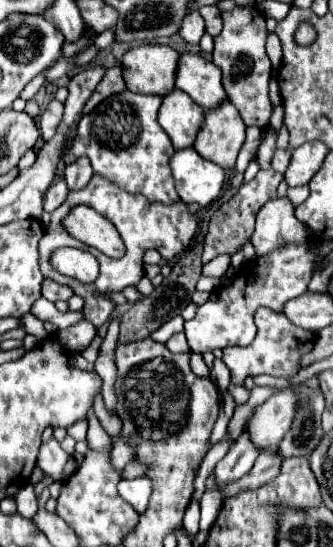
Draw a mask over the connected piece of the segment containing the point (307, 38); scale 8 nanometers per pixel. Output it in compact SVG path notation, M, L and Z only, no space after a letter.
M301 23L295 33L295 40L299 45L310 45L316 37L316 31L308 23Z

